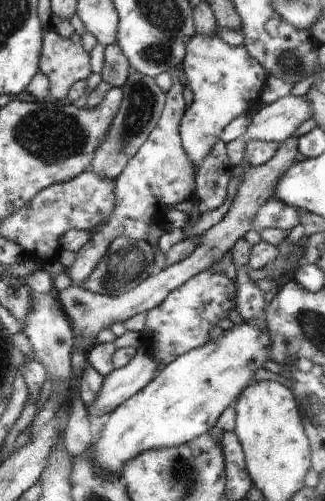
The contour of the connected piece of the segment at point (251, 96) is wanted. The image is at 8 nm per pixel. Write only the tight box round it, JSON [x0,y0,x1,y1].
[179,33,268,167]

